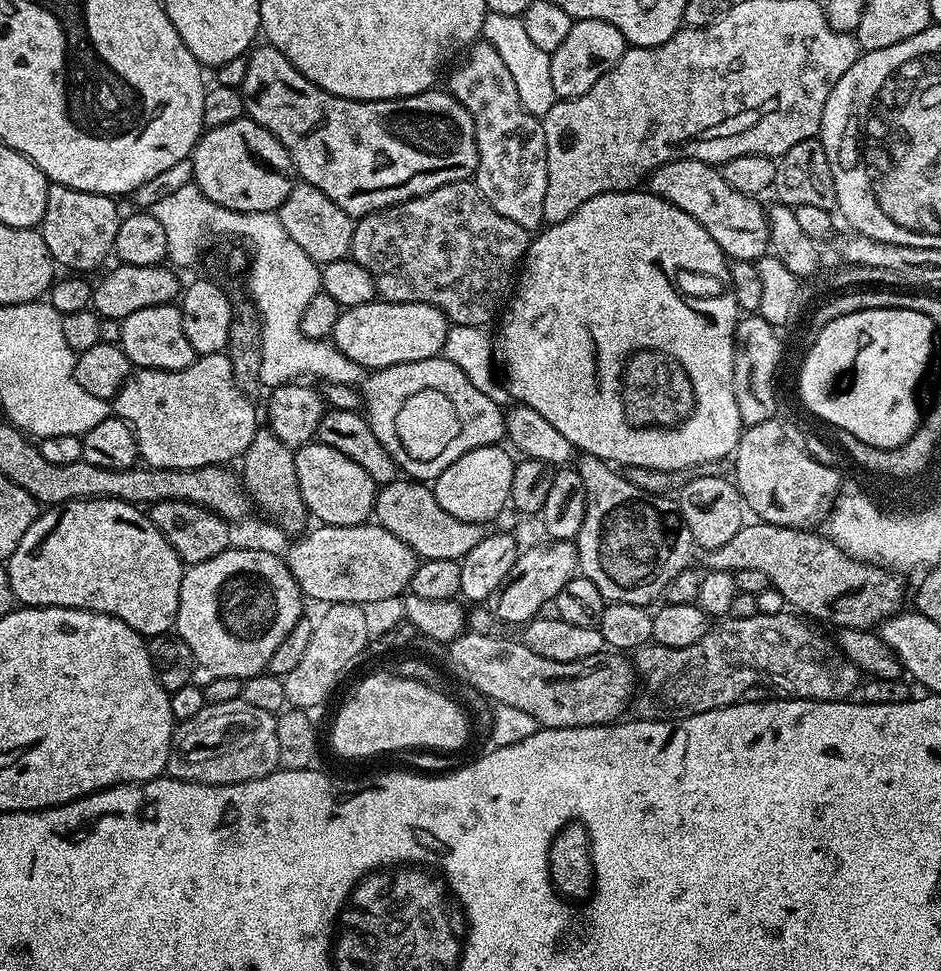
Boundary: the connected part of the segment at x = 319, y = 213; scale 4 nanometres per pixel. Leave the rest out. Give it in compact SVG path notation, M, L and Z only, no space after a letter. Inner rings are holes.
M303 182L293 183L286 202L278 209L282 226L286 226L286 234L306 250L306 254L316 263L323 266L330 262L349 259L352 250L352 239L356 225L350 217L338 207L322 190Z

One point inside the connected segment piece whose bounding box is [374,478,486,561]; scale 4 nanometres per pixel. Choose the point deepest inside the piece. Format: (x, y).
(408, 508)

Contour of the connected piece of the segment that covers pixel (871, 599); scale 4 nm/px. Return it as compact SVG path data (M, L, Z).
M748 522L730 542L711 549L707 556L711 570L758 570L766 574L785 605L808 618L832 619L837 629L872 630L905 607L903 579L893 569L854 559L816 530Z

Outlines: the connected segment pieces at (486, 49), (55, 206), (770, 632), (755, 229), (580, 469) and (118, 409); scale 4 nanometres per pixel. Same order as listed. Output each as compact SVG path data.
M483 42L473 43L464 58L452 73L447 73L446 90L455 100L462 102L462 106L470 110L470 118L474 118L474 134L478 142L478 166L474 177L476 189L486 198L486 202L490 202L490 206L494 206L494 210L498 210L498 214L502 214L502 218L518 222L518 226L522 226L529 234L535 233L544 224L542 202L546 202L548 185L546 134L541 117L530 114L530 110L522 106L522 98L518 98L518 89L514 86L514 77L502 63L502 57L498 55L498 50L494 50L494 46Z
M49 183L46 214L38 225L38 231L44 237L46 250L50 250L53 261L61 269L68 268L64 270L72 274L89 274L107 256L113 255L122 219L122 212L116 209L116 204L111 196Z
M785 610L774 614L773 616L755 615L750 618L731 618L721 619L719 622L713 623L709 627L708 632L702 638L698 638L698 642L690 642L690 646L662 646L655 642L649 642L642 648L635 649L634 667L638 677L638 695L634 700L634 708L637 708L639 719L641 720L667 720L675 722L677 720L685 720L694 714L706 714L706 710L718 710L725 708L731 704L743 701L749 695L751 688L756 688L759 684L765 684L768 688L777 688L777 693L783 694L788 698L798 700L846 700L849 699L857 691L858 685L862 680L862 673L859 668L855 668L849 660L844 657L843 652L835 643L832 644L820 632L815 632L808 624L807 619L801 618L799 615L793 614L791 611Z
M675 160L655 168L646 181L647 191L678 206L708 231L729 261L760 259L769 251L768 213L755 196L735 192L719 167L701 160Z
M587 454L579 458L581 460L577 459L574 467L582 478L582 486L586 486L586 518L574 541L579 575L590 578L590 582L598 586L608 602L630 602L648 606L651 605L651 600L659 601L666 586L693 563L692 535L684 524L684 515L681 514L677 501L638 490L638 486L629 482L627 475L620 473L619 476L616 473L619 471L609 461Z
M215 352L209 356L197 356L196 361L190 366L186 366L182 370L174 370L167 372L166 370L158 370L157 368L136 368L128 380L118 390L115 400L111 401L110 408L114 413L115 419L124 420L132 428L132 433L136 439L136 451L139 459L150 468L201 468L202 466L210 466L211 464L227 465L228 460L243 457L244 452L250 446L250 442L254 438L258 427L256 421L256 408L253 401L246 394L242 394L242 390L238 390L238 386L234 382L234 374L230 366L230 358L224 352Z

